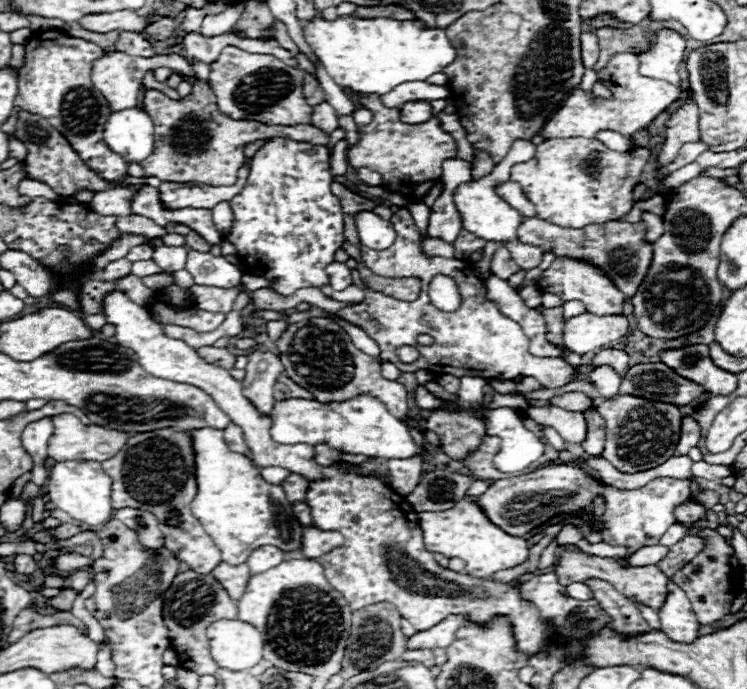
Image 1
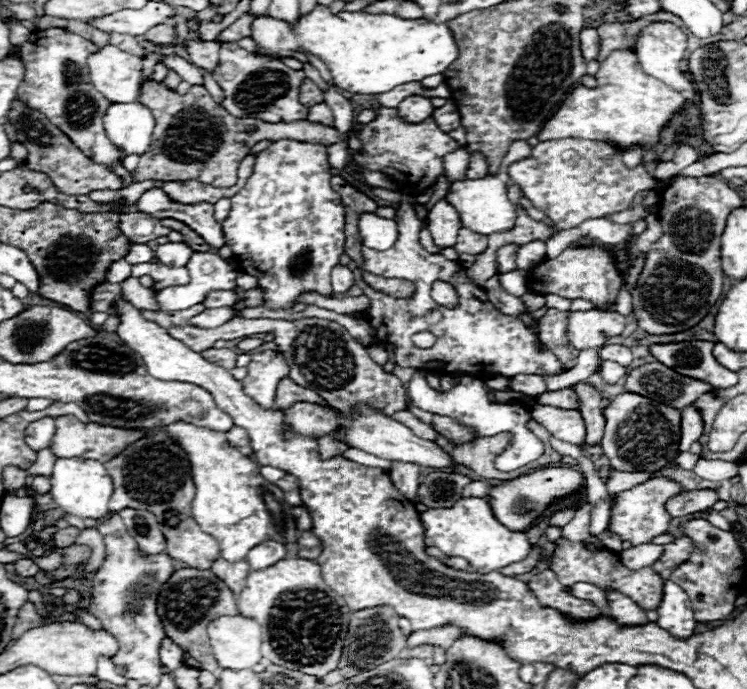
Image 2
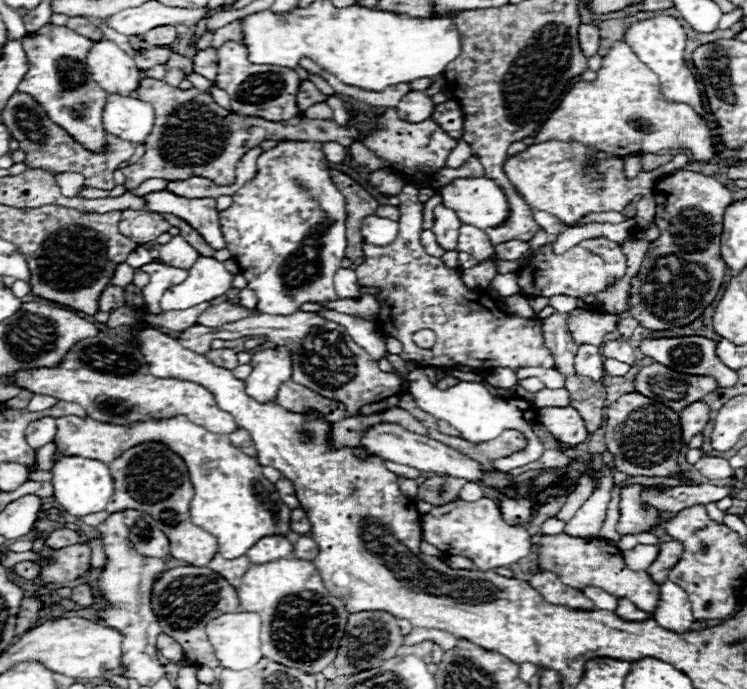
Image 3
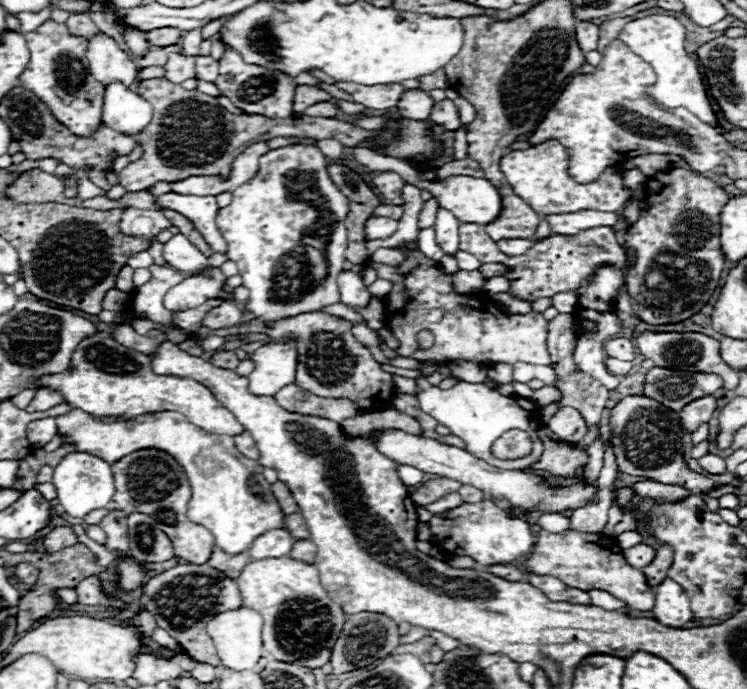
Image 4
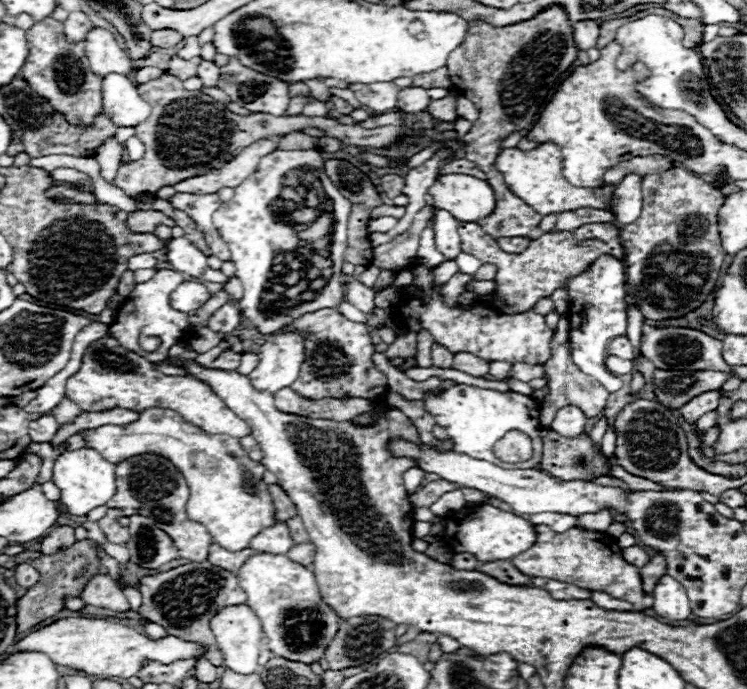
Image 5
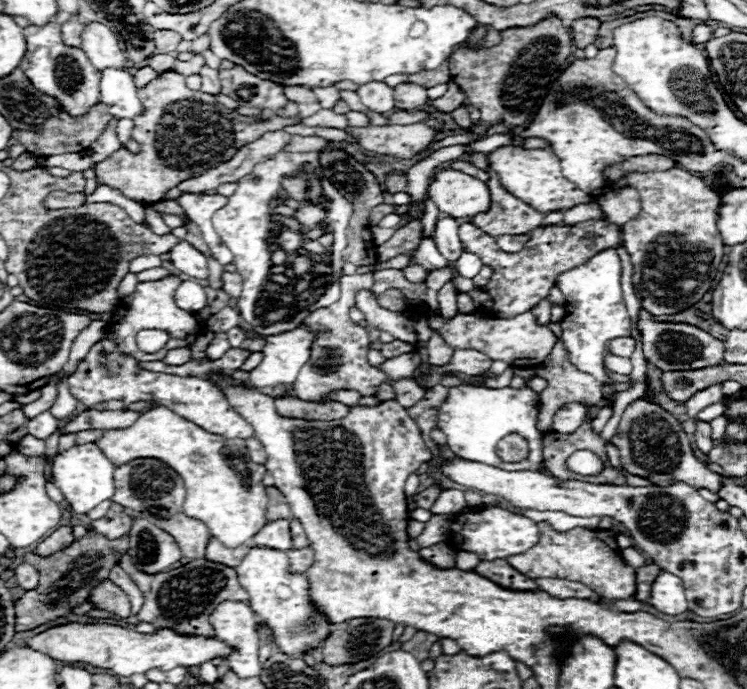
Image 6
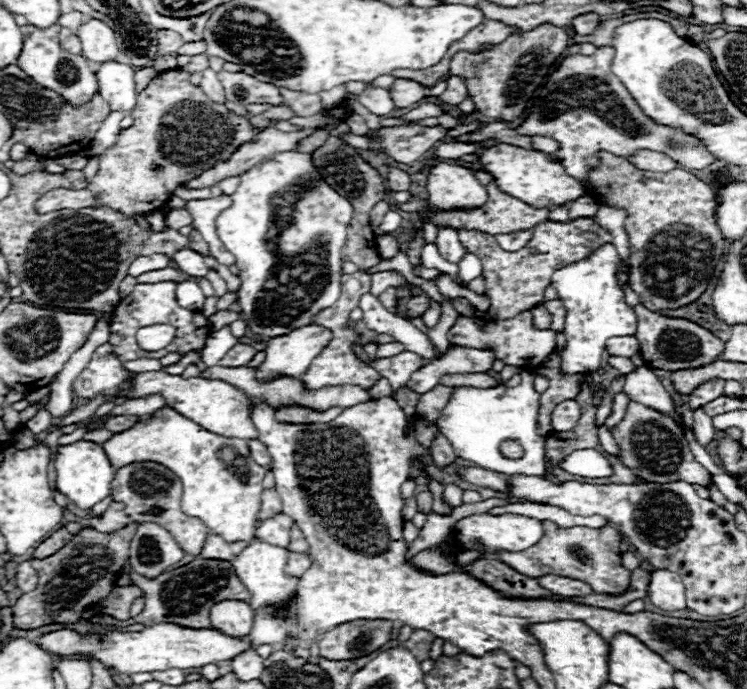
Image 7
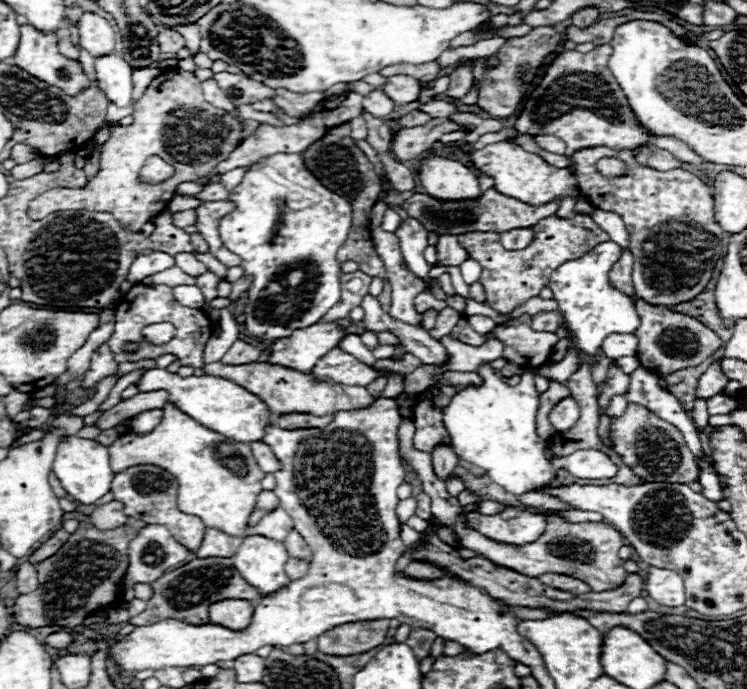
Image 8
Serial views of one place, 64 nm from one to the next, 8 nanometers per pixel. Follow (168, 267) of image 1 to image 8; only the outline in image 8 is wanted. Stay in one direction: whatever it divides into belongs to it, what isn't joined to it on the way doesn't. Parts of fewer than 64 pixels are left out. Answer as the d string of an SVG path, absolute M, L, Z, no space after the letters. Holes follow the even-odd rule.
M180 252L180 254L176 254L174 256L174 262L176 262L176 266L182 270L182 272L186 272L186 274L190 274L190 276L202 276L204 272L208 272L208 268L196 258L196 254L194 252Z

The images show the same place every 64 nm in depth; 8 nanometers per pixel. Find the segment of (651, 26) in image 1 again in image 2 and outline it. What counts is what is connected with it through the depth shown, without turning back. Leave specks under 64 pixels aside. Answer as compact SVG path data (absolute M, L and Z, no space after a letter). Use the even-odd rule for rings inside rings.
M660 14L644 16L640 20L624 22L624 24L602 24L598 28L598 36L600 36L598 62L602 64L610 56L610 52L618 50L618 48L632 48L634 50L636 40L638 40L638 32L652 22L660 22Z

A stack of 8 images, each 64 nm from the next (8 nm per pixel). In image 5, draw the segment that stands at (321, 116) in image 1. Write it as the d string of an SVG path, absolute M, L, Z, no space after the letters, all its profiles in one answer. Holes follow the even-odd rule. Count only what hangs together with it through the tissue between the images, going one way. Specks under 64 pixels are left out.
M310 100L304 110L302 110L304 116L330 116L332 114L332 108L328 108L324 102L318 102L318 100Z

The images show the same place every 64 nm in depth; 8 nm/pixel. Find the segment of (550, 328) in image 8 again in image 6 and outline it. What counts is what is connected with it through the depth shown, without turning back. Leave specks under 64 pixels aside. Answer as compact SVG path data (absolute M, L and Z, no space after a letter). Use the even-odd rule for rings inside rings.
M544 298L544 300L540 300L540 304L536 304L536 308L532 308L532 314L538 318L540 324L548 324L550 308L552 308L552 302L548 298Z

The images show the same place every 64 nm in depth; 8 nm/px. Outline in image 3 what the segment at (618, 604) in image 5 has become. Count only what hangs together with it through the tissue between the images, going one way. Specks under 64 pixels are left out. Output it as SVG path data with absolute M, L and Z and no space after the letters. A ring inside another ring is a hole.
M580 588L580 592L584 592L598 610L616 610L616 598L602 588Z

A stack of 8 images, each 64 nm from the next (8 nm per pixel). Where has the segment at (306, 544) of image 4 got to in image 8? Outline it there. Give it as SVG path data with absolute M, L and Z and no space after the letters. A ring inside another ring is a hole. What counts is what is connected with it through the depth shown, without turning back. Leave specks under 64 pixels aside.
M290 558L288 562L286 562L286 576L290 578L290 580L298 580L298 578L302 578L306 572L308 572L308 562L306 560L296 560L296 558Z

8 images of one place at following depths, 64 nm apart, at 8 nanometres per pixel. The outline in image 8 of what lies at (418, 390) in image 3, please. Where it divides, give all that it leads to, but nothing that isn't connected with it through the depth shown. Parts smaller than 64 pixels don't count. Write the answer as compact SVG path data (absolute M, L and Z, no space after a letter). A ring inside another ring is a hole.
M482 366L478 374L484 378L484 386L460 390L444 408L444 428L452 440L454 452L462 460L482 468L496 484L512 494L524 494L534 486L546 486L558 468L568 470L576 478L588 480L616 476L618 466L598 450L574 452L564 458L554 458L548 454L548 442L536 434L536 412L540 398L534 388L536 374L522 374L517 386L504 384L492 366Z

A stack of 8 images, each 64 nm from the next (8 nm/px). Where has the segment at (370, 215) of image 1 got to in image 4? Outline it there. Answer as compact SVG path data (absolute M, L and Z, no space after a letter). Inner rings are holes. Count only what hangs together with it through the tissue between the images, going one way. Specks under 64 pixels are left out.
M368 218L364 224L364 232L368 240L378 240L378 238L388 238L396 232L396 220L392 218Z

